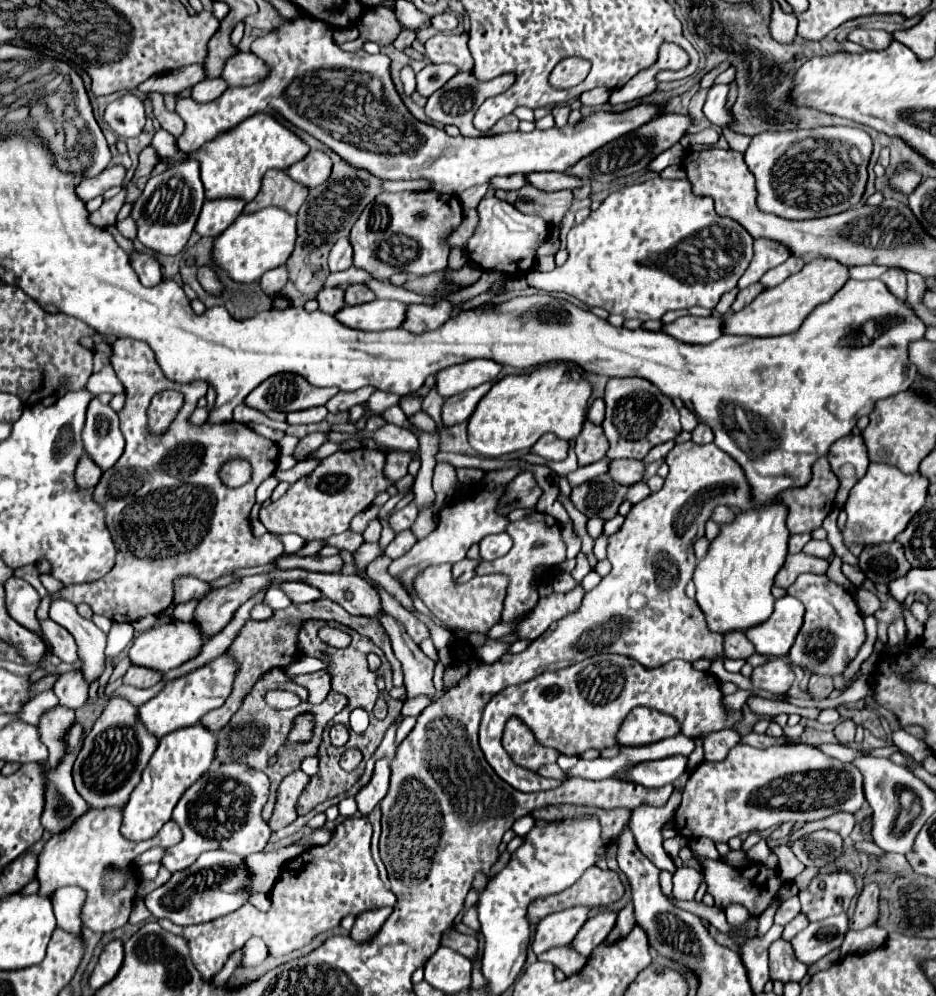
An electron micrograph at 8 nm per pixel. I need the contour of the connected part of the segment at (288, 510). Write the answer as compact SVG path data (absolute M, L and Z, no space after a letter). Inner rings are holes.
M365 446L349 452L335 452L323 458L309 476L303 476L295 484L291 484L289 490L279 498L279 502L262 506L258 518L269 532L293 532L307 542L341 534L349 530L353 516L373 504L377 492L391 486L391 480L383 478L383 462L383 452L369 450Z

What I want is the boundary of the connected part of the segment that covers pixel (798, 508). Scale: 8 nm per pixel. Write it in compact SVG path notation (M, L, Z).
M821 458L813 466L813 478L807 486L799 490L785 490L779 494L789 506L787 528L791 534L811 534L813 530L821 528L825 516L833 508L833 498L839 488L837 476L831 472L827 458Z

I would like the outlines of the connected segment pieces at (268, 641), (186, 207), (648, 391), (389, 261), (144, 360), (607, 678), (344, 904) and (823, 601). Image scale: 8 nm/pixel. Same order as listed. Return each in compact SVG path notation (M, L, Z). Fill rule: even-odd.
M319 598L315 602L305 602L305 604L291 604L287 610L279 610L275 612L269 620L263 620L263 622L255 622L255 620L247 620L245 626L239 630L237 638L233 640L233 644L229 646L227 650L227 656L231 656L239 668L237 668L237 674L235 674L235 682L233 682L233 690L229 694L229 698L225 700L225 704L221 708L215 708L215 710L209 710L199 722L203 726L207 726L209 732L219 732L229 720L231 716L239 710L245 694L251 692L253 684L271 668L287 668L297 656L299 656L299 650L297 650L297 632L301 628L301 624L307 620L307 618L321 618L321 620L339 620L341 624L357 630L359 634L365 634L369 636L387 656L391 668L393 668L393 684L395 686L401 686L403 684L403 672L401 672L401 662L395 658L393 650L391 650L391 642L387 638L387 632L383 630L383 626L379 624L377 618L365 618L365 616L351 616L349 612L345 612L339 604L331 602L329 598Z
M185 158L165 172L149 178L143 194L135 200L131 216L137 222L137 238L143 246L161 254L179 254L197 222L201 206L205 202L203 184L199 178L199 162L195 158Z
M609 378L605 388L607 414L603 430L609 440L607 458L635 458L643 460L649 452L649 444L661 444L673 440L681 432L679 414L671 398L663 396L657 386L643 378Z
M421 190L421 192L381 192L375 202L371 202L371 206L367 206L367 210L363 210L363 214L359 216L359 220L353 224L351 228L351 246L353 246L353 264L357 268L363 268L371 274L375 274L379 280L387 280L389 276L397 274L397 272L407 272L407 274L415 274L415 276L423 276L423 274L431 274L435 270L443 270L447 266L447 256L449 256L449 248L441 242L455 226L459 226L463 218L463 208L457 196L453 194L435 194L433 190ZM417 212L425 212L425 218L417 218Z
M129 338L117 340L113 344L111 364L115 368L119 382L125 388L125 406L119 412L119 420L127 444L123 456L115 462L115 466L103 472L99 484L93 490L93 500L105 510L105 524L113 536L117 558L111 572L99 578L97 582L67 586L59 592L59 596L63 596L73 604L85 602L91 606L95 614L107 616L113 622L135 622L147 614L157 614L169 606L171 584L175 574L187 572L213 582L221 576L231 576L235 570L267 564L275 560L279 554L283 554L283 544L275 536L265 534L261 538L255 538L251 534L251 524L249 524L249 514L255 504L255 490L263 480L267 480L277 470L279 448L275 442L253 432L247 424L239 424L235 420L223 424L209 424L209 422L201 426L191 424L189 418L197 408L197 400L201 398L201 394L207 392L207 384L205 382L175 384L163 378L163 372L155 362L155 354L147 344ZM167 388L179 390L185 396L185 404L179 416L175 418L175 422L171 424L169 432L159 438L147 432L145 412L151 398ZM231 460L245 460L253 468L251 480L239 488L225 486L219 476L223 464Z
M597 654L593 658L577 662L575 666L557 672L545 672L529 682L509 686L495 694L483 710L479 745L491 768L519 792L553 790L559 786L557 780L541 778L539 774L523 770L521 766L511 762L509 754L501 746L505 722L517 716L533 732L533 736L539 736L541 746L555 748L565 756L579 756L589 748L603 750L613 746L619 724L635 706L647 706L671 714L673 718L677 718L681 734L689 738L699 738L715 730L731 728L743 718L739 710L725 708L717 678L709 672L695 670L691 662L675 660L649 670L627 656Z
M385 758L375 762L373 776L357 794L355 802L363 816L351 816L337 822L331 828L331 840L323 846L313 846L291 860L279 880L273 886L273 906L269 912L259 912L253 904L237 908L231 914L219 916L205 924L195 926L175 926L169 920L157 920L163 930L181 936L187 940L191 950L193 966L201 972L203 980L211 980L219 974L229 960L229 956L239 950L249 938L259 936L269 948L269 954L291 954L307 946L315 936L329 932L341 924L347 914L359 916L369 910L395 906L397 898L387 890L379 878L379 870L373 862L369 842L371 842L371 824L365 818L387 794L389 786L389 762Z
M801 574L789 588L787 594L801 600L805 606L805 622L797 634L797 642L793 642L789 650L791 664L801 670L809 670L817 676L839 676L849 666L849 662L859 654L861 646L867 640L867 632L863 626L863 616L853 600L853 596L831 582L827 576L817 574Z

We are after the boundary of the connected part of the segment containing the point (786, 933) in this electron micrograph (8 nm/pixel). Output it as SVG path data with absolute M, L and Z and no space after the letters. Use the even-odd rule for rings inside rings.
M803 912L797 914L797 916L785 926L785 930L783 930L783 938L785 938L785 940L791 940L791 938L793 938L797 932L801 932L807 924L809 924L809 918L807 918Z

